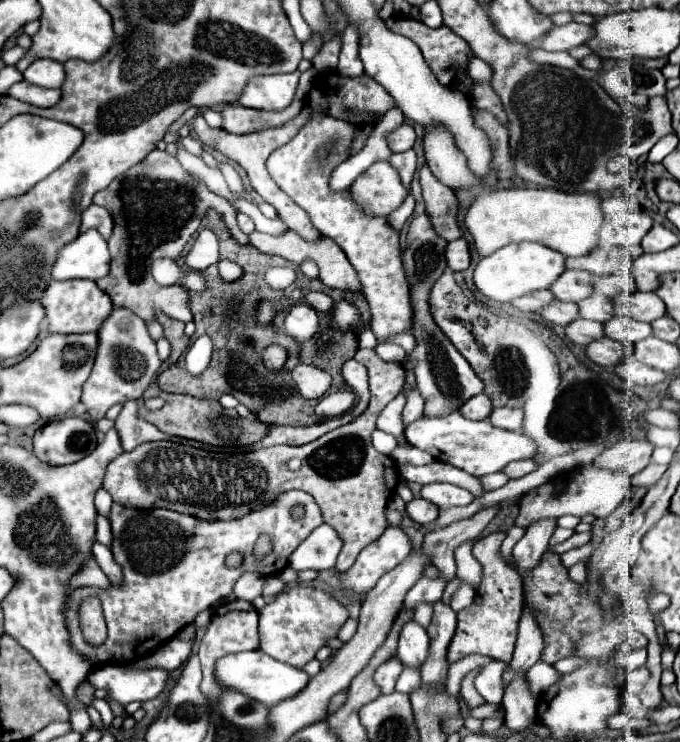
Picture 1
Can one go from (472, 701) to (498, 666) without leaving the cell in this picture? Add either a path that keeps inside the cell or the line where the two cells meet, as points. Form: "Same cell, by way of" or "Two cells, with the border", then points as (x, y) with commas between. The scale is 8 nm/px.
Two cells, with the border (483, 667), (480, 674), (476, 676), (474, 684), (476, 690), (478, 690), (480, 696), (484, 698), (486, 703)

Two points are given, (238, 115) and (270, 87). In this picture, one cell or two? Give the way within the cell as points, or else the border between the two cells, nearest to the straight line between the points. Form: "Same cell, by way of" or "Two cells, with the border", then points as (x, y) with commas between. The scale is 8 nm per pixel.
Two cells, with the border (237, 103), (245, 107), (262, 110), (283, 110), (293, 100), (301, 72)

